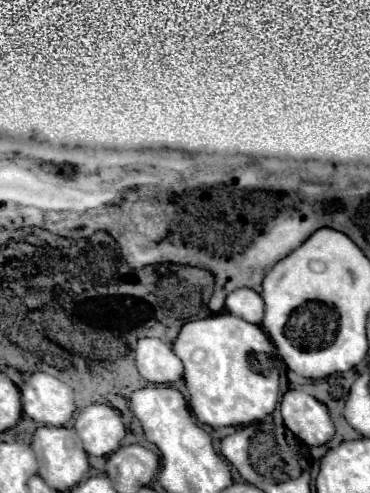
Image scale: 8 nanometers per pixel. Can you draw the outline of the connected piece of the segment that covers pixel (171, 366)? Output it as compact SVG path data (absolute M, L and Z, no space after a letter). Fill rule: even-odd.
M142 338L136 346L134 360L140 376L148 382L168 384L182 378L180 358L158 338Z

